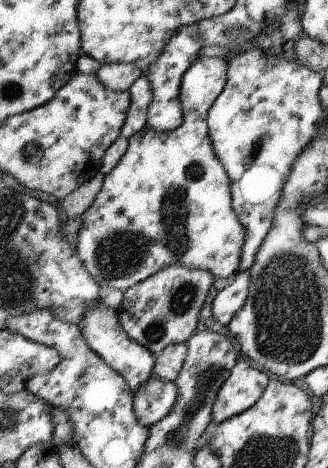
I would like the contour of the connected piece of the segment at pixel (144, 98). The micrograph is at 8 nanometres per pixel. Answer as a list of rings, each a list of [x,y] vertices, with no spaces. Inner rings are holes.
[[[142,75],[131,87],[130,118],[126,122],[122,136],[130,139],[135,133],[142,130],[148,124],[148,112],[154,100],[154,88],[152,82]]]

